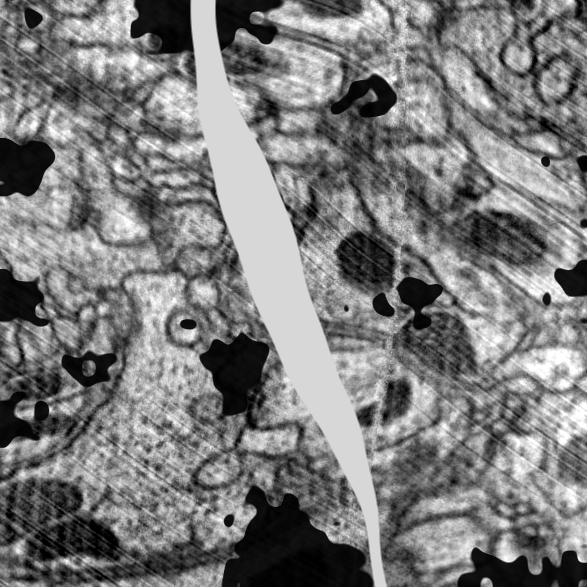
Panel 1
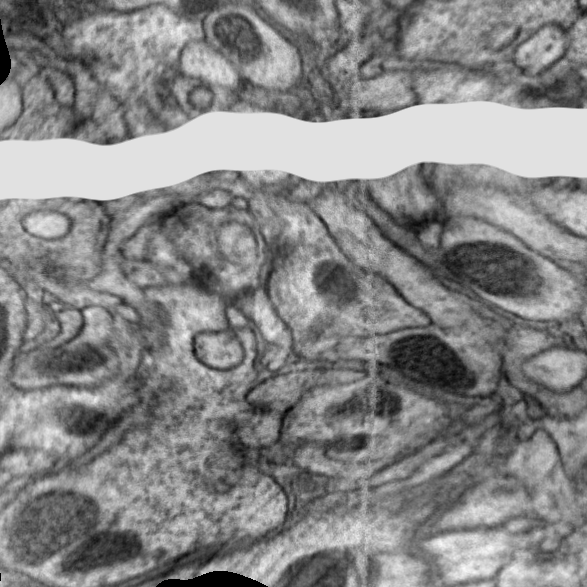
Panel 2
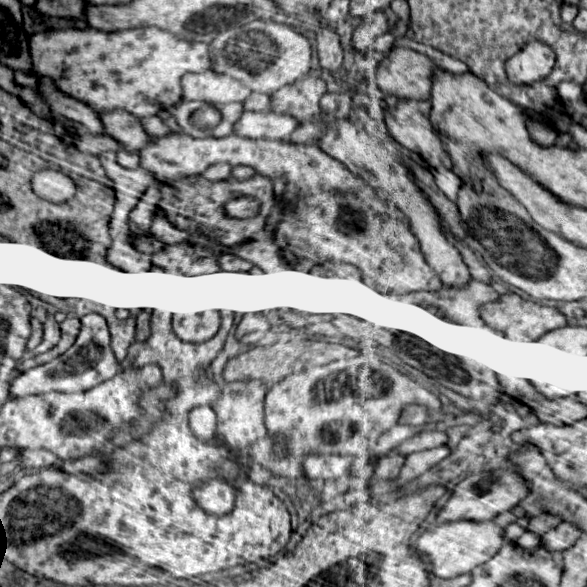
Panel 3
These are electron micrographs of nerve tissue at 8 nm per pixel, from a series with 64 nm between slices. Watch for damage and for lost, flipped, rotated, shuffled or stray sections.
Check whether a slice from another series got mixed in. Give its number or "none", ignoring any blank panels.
none

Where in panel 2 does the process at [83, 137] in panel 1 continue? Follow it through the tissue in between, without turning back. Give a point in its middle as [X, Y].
[88, 91]

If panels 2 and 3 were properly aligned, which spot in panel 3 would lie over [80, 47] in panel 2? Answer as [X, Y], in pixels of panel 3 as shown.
[48, 64]

